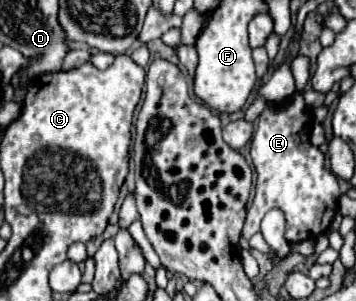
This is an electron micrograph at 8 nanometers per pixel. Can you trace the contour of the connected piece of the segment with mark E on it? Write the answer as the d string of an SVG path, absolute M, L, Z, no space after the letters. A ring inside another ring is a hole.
M296 57L292 61L292 73L296 79L296 93L284 101L280 111L266 109L258 119L258 129L254 131L250 143L250 157L256 169L256 195L248 207L244 223L244 239L250 239L260 231L260 221L270 209L280 209L286 215L286 239L290 243L300 243L306 239L316 239L324 235L338 211L338 181L336 175L324 169L324 155L310 143L310 109L302 101L302 89L310 79L308 59Z

